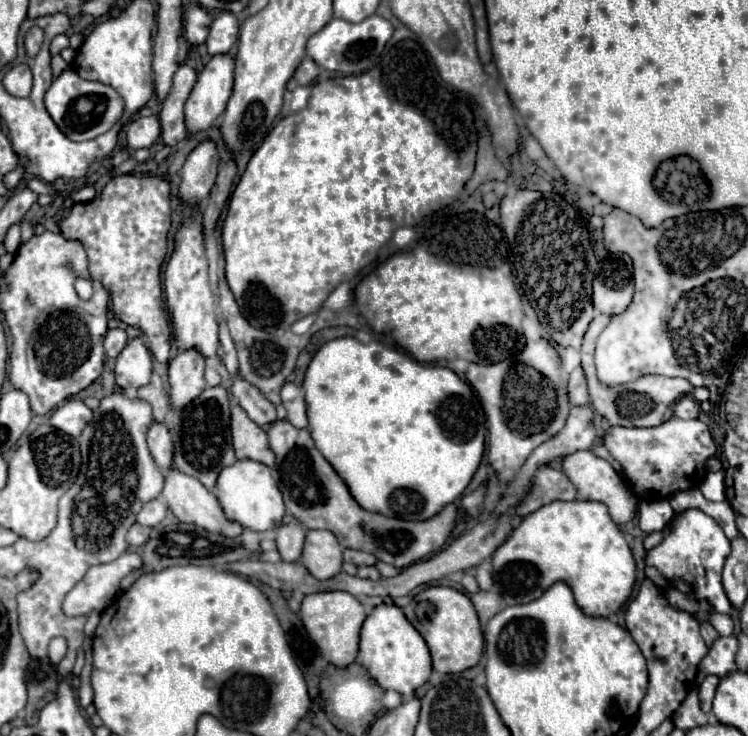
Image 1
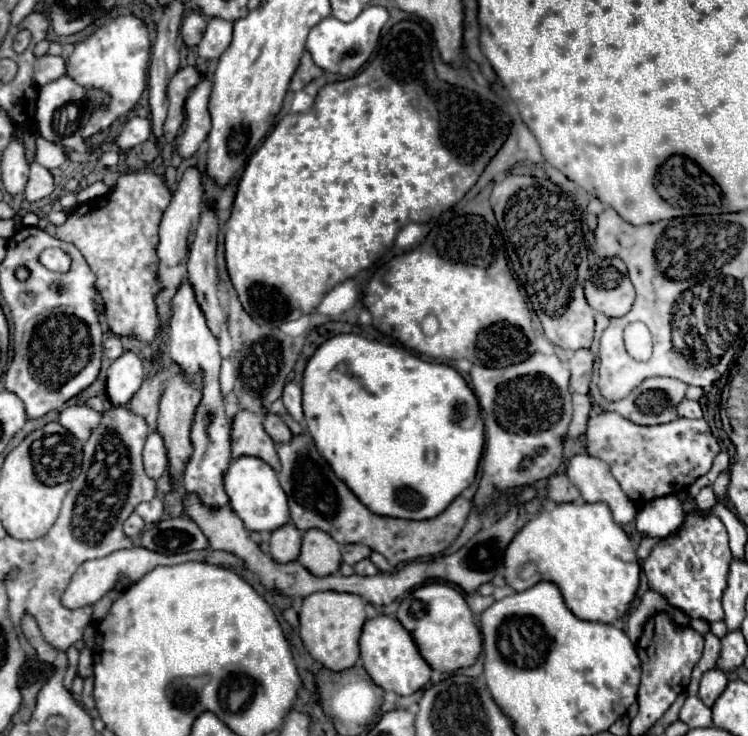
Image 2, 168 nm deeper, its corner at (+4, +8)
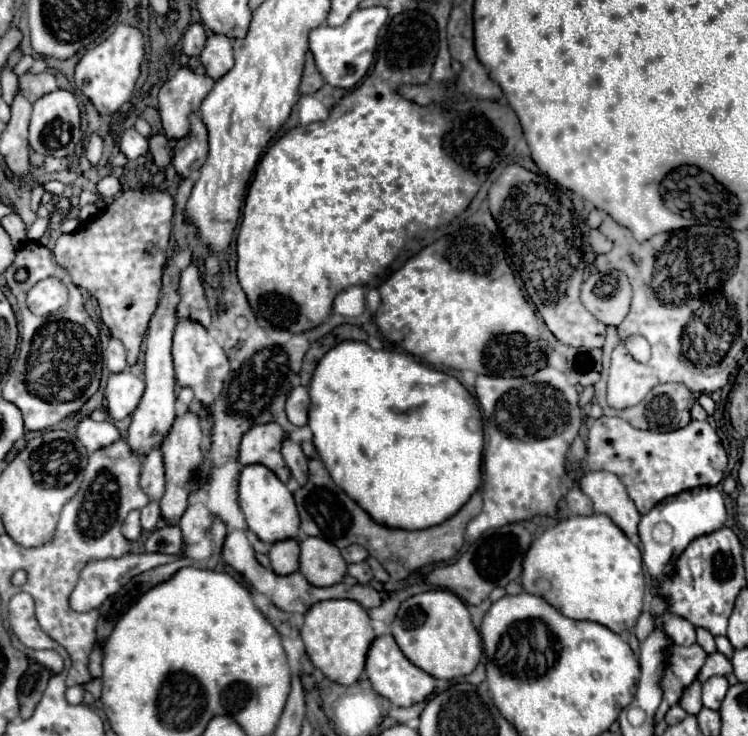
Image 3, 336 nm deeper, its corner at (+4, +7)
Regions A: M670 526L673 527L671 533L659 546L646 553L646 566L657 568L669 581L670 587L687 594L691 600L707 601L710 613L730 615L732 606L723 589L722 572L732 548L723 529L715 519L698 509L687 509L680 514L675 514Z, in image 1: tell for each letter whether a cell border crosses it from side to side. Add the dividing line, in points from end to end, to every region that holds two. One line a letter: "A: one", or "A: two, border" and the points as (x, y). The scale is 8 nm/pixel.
A: one

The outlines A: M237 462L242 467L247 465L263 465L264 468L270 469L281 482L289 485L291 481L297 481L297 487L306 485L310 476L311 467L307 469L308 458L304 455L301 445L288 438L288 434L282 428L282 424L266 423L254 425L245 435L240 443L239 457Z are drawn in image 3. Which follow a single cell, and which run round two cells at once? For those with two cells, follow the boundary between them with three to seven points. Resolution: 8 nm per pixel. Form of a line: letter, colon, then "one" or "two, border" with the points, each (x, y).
A: two, border (288, 438), (281, 445), (280, 452), (288, 466), (292, 480)

